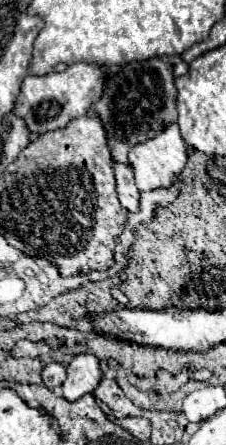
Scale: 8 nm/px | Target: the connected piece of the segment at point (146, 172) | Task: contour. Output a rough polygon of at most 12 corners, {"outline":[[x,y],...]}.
{"outline":[[175,123],[131,147],[139,191],[169,187],[187,145]]}

